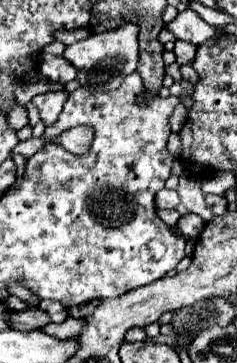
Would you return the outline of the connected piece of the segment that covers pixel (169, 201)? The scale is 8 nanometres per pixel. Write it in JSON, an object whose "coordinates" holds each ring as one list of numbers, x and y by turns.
{"coordinates":[[162,189,158,195,156,195,156,207,158,209,176,209,180,203,180,197,176,191,170,191,170,189]]}

